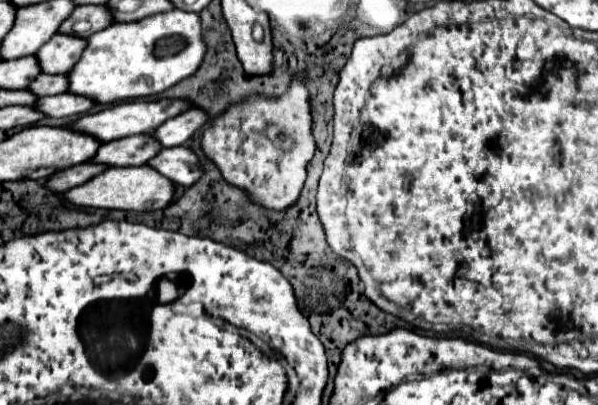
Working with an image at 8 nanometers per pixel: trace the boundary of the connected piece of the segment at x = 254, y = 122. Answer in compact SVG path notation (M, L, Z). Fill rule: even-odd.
M296 75L296 83L292 83L290 91L278 99L252 95L246 101L232 105L204 131L202 147L218 165L222 177L232 185L246 189L254 203L270 209L286 209L298 199L306 181L306 165L316 149L310 123L308 89L304 87L304 79Z

